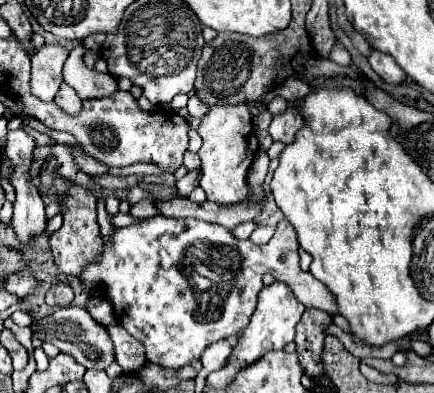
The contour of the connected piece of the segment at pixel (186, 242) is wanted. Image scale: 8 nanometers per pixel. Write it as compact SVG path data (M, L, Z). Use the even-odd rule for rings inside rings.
M149 217L129 227L115 227L111 241L103 245L101 255L97 255L95 261L83 265L79 281L89 295L101 293L111 299L117 323L121 323L137 341L143 343L147 361L157 363L163 369L179 369L199 359L211 343L237 335L243 331L243 327L247 327L253 315L253 311L249 311L249 299L257 299L265 273L271 273L277 281L285 281L305 307L323 309L333 317L339 315L339 307L335 307L335 295L331 295L327 287L323 287L311 273L301 271L297 249L299 241L287 219L277 223L277 231L267 245L255 245L249 239L237 239L225 227L205 221Z

